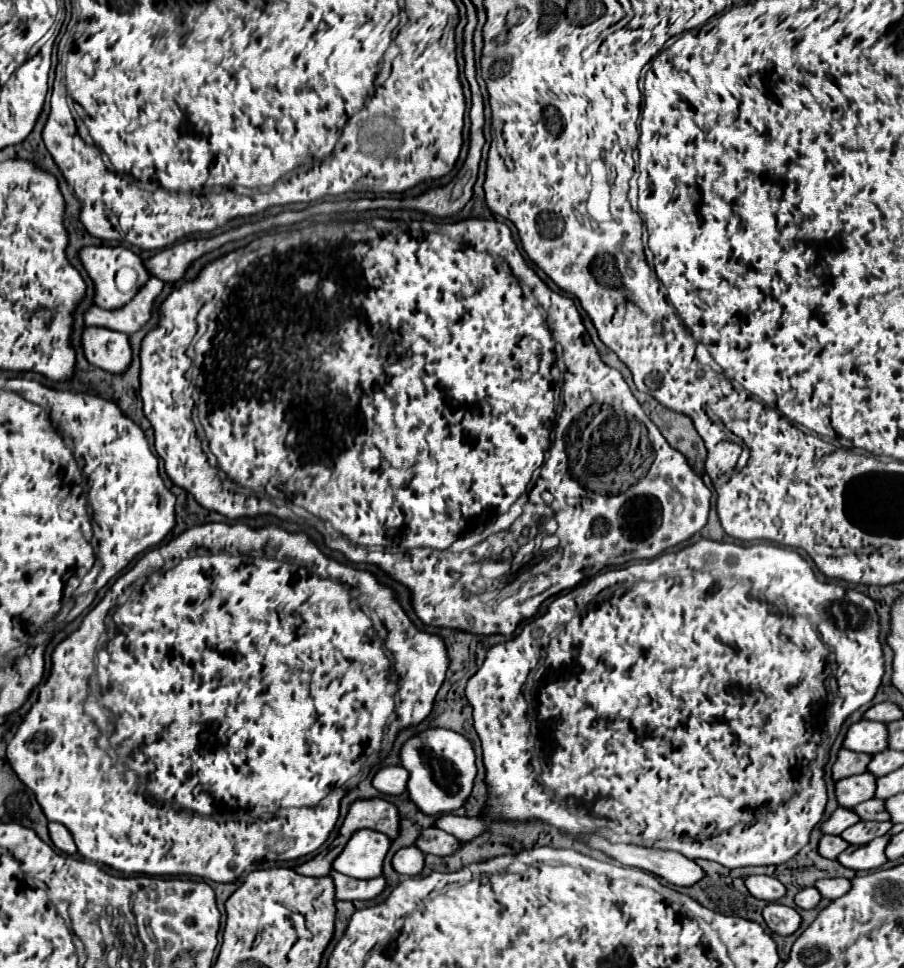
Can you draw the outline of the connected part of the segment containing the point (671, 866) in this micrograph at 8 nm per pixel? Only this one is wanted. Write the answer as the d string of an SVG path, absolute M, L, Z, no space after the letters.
M590 835L586 845L604 851L622 865L644 869L678 887L690 887L704 877L704 869L676 851L660 851L636 845L612 845L598 835Z

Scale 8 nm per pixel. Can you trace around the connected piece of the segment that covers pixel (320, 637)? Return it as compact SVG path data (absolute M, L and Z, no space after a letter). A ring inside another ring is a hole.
M206 523L206 525L202 525L202 527L192 527L192 529L184 531L184 533L180 533L180 535L178 535L176 539L172 539L170 543L160 545L160 547L148 551L142 559L138 559L136 565L134 565L128 573L124 573L124 579L120 579L118 583L114 583L114 585L110 587L110 593L106 595L106 599L102 599L102 601L100 601L100 603L84 617L84 623L82 623L76 631L72 631L64 641L60 641L60 643L56 645L56 649L52 651L52 669L50 669L48 677L38 685L38 699L34 701L34 705L30 707L30 711L22 717L22 723L18 725L18 729L16 729L14 737L12 737L12 741L8 743L6 759L8 759L10 767L16 771L16 775L20 777L20 781L36 795L36 801L40 803L40 807L42 807L42 811L48 815L48 819L50 819L50 821L58 821L58 823L62 823L62 825L68 827L68 831L72 833L74 843L76 843L76 847L78 847L78 853L84 855L88 861L96 861L96 863L100 863L100 865L106 865L106 867L110 867L110 869L114 869L114 871L120 871L120 873L126 873L126 875L134 875L134 873L144 873L144 875L192 875L192 877L204 877L204 879L208 879L208 881L232 883L232 881L240 879L252 865L260 863L262 859L266 859L266 861L274 861L274 859L280 859L280 861L294 861L294 859L300 859L300 857L304 857L304 855L316 851L316 849L328 839L330 831L334 829L334 825L336 825L336 821L338 821L338 805L340 805L340 799L346 795L344 789L340 789L340 787L346 787L346 785L348 785L348 791L350 791L350 789L352 789L352 781L350 781L350 779L354 779L354 777L362 771L362 767L366 765L366 761L368 761L370 755L374 755L374 753L378 753L378 751L382 749L382 739L384 739L384 733L386 733L388 717L390 717L390 715L394 713L394 709L396 709L396 701L394 701L396 691L398 691L398 717L396 717L396 721L392 721L392 725L390 725L390 729L388 729L388 733L386 733L386 747L384 747L384 753L380 755L380 759L384 759L386 751L390 749L390 745L394 743L394 739L398 737L398 733L400 733L402 729L414 727L414 725L422 723L422 721L430 715L430 711L432 711L432 707L434 707L436 693L438 693L438 689L442 687L442 683L444 683L444 679L446 679L446 669L448 669L448 651L446 651L446 647L444 647L444 641L442 641L438 635L434 635L434 633L420 631L420 629L412 623L412 619L406 615L406 611L400 607L396 593L394 593L388 585L378 583L376 577L374 577L370 571L360 571L360 569L348 567L348 565L344 565L344 563L338 563L338 561L334 561L334 559L328 559L328 557L316 547L316 543L314 543L306 533L302 533L302 531L300 531L300 533L288 533L286 529L282 529L282 527L278 527L278 525L264 525L264 527L260 527L260 529L250 529L248 525L242 525L242 523L232 525L232 527L226 525L226 523ZM196 547L198 547L198 549L212 549L212 551L216 551L216 553L208 553L208 555L198 555L198 553L196 553L196 555L190 555L190 551L194 551ZM352 589L360 589L360 595L352 597ZM356 603L374 609L374 611L378 613L378 617L384 621L384 625L386 625L386 629L388 629L386 647L388 647L390 651L396 653L396 665L394 665L394 669L396 669L396 673L398 673L398 685L390 679L390 667L392 667L392 663L385 655L383 640L375 642L375 644L370 641L370 637L366 635L366 632L373 628L373 623L364 612L357 607ZM108 613L110 613L114 625L112 625L112 629L108 629L108 641L106 641L106 645L104 645L104 647L98 651L98 655L96 655L98 639L100 639L100 635L106 631L104 619L108 617ZM94 655L96 655L96 659L98 659L96 675L98 675L98 687L100 687L100 697L102 697L102 699L100 699L100 705L102 705L102 709L106 711L108 719L110 719L112 725L114 725L114 731L112 731L108 743L110 743L110 749L112 749L112 753L114 753L116 763L120 763L120 767L128 769L130 775L124 775L124 771L118 771L118 769L112 765L110 755L108 755L106 751L102 751L102 749L96 745L98 731L96 731L92 719L84 715L84 699L86 699L86 695L88 695L88 677L90 677L90 673L94 671ZM138 785L144 787L144 793L146 793L146 795L142 795L142 793L138 791ZM242 819L250 819L250 821L252 821L252 819L258 819L258 821L252 821L252 823L226 823L226 821L242 821Z

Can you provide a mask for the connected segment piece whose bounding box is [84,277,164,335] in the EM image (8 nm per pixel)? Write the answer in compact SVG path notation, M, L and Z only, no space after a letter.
M150 277L148 283L136 293L136 297L122 309L100 309L100 307L90 307L84 315L86 325L92 327L108 327L126 335L132 335L136 331L140 331L152 317L152 309L154 309L154 301L156 297L162 293L164 283L156 277Z

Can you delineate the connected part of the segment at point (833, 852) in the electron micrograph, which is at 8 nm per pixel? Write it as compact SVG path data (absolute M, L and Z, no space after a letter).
M822 835L818 851L822 857L826 859L836 859L844 849L848 847L848 843L844 843L842 837L834 837L834 835Z

